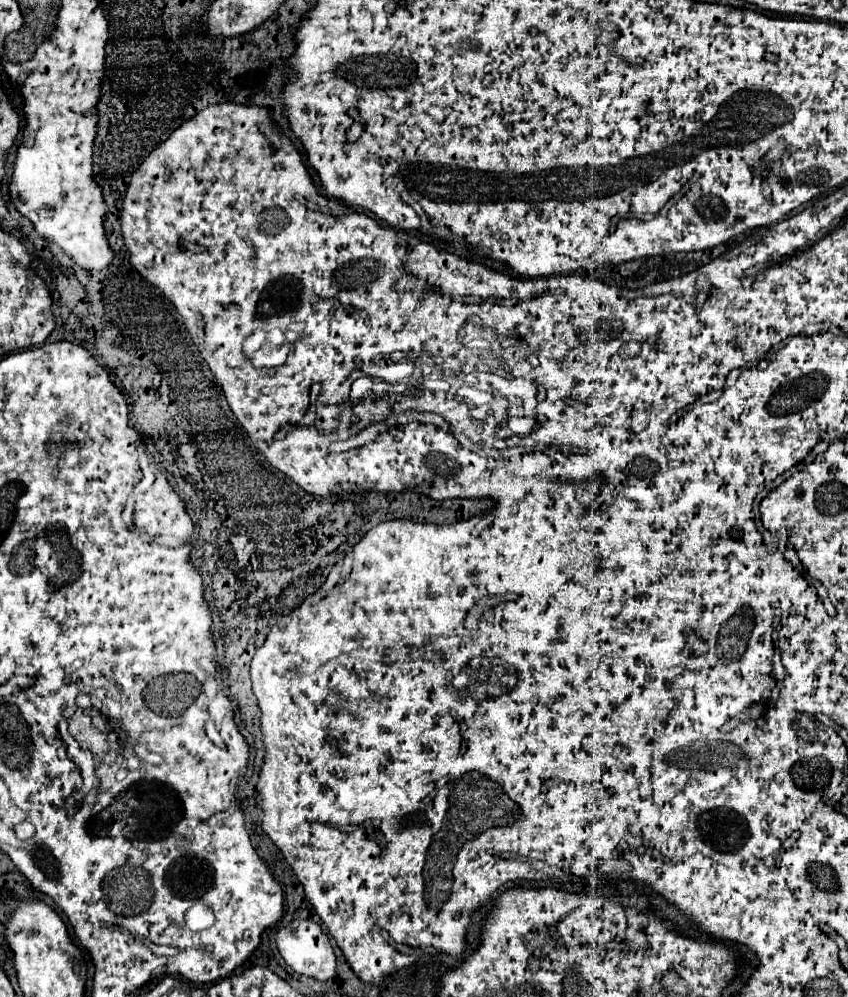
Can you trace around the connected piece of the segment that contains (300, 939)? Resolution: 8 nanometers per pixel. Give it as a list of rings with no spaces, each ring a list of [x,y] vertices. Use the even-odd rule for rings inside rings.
[[[309,919],[291,921],[291,935],[279,941],[279,953],[297,973],[319,981],[335,975],[335,955],[327,935]]]

